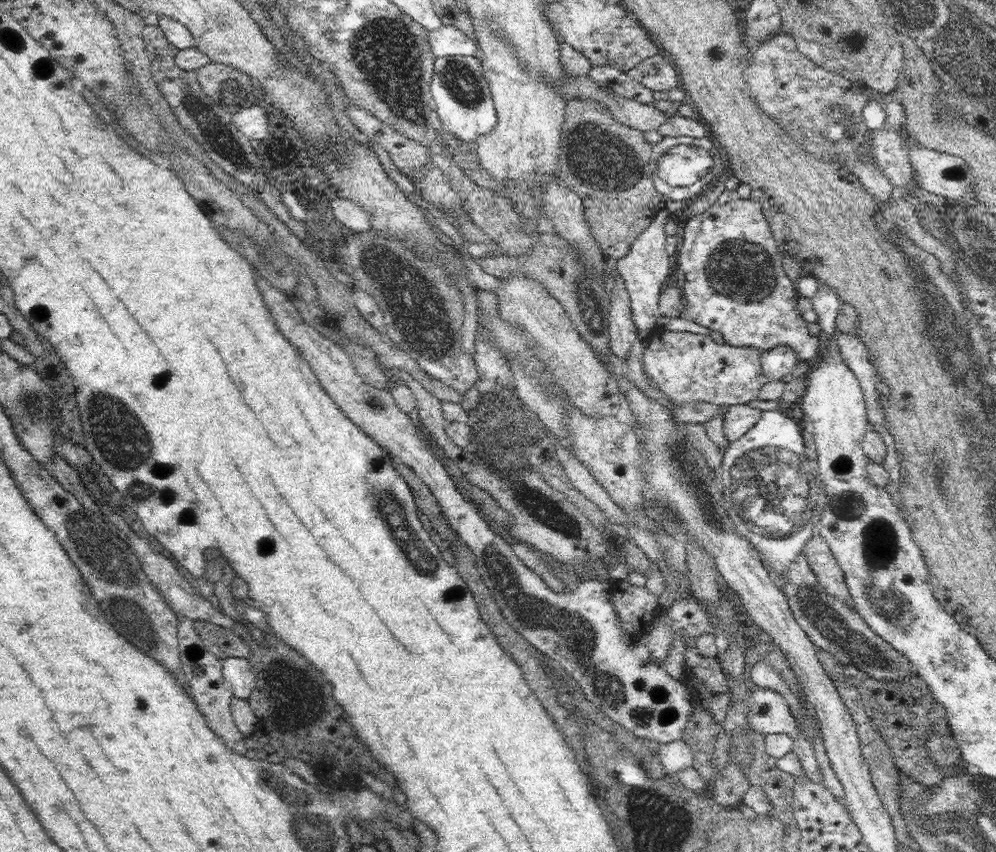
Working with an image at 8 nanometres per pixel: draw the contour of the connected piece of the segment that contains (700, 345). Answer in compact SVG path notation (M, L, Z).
M656 328L649 334L648 348L642 356L644 373L652 383L658 385L672 403L713 402L718 405L746 404L756 399L758 389L770 379L764 377L761 367L762 351L751 346L730 346L718 344L710 335L694 334L686 331L667 331Z

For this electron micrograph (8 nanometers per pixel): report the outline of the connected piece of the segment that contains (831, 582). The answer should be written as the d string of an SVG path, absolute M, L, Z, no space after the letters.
M816 531L813 538L806 542L802 553L808 559L812 571L820 581L820 585L830 593L830 596L834 596L836 600L844 601L846 605L855 608L845 583L844 573L838 564L838 560L834 557L834 553L829 548L826 540L821 538Z

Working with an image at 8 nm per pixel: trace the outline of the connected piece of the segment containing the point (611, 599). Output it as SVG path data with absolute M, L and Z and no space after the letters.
M627 580L610 581L608 602L627 640L640 640L642 634L650 632L661 611L658 599L644 586L632 585Z

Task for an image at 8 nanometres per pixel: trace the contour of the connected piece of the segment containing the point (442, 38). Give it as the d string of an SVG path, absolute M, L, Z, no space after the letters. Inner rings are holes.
M443 25L439 30L429 32L429 45L436 59L440 56L475 56L478 52L477 41L454 26Z

